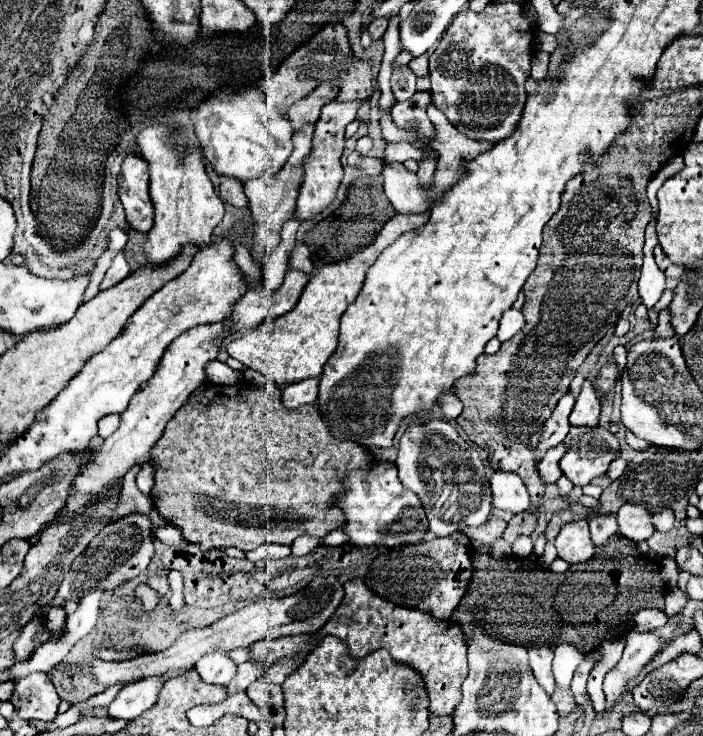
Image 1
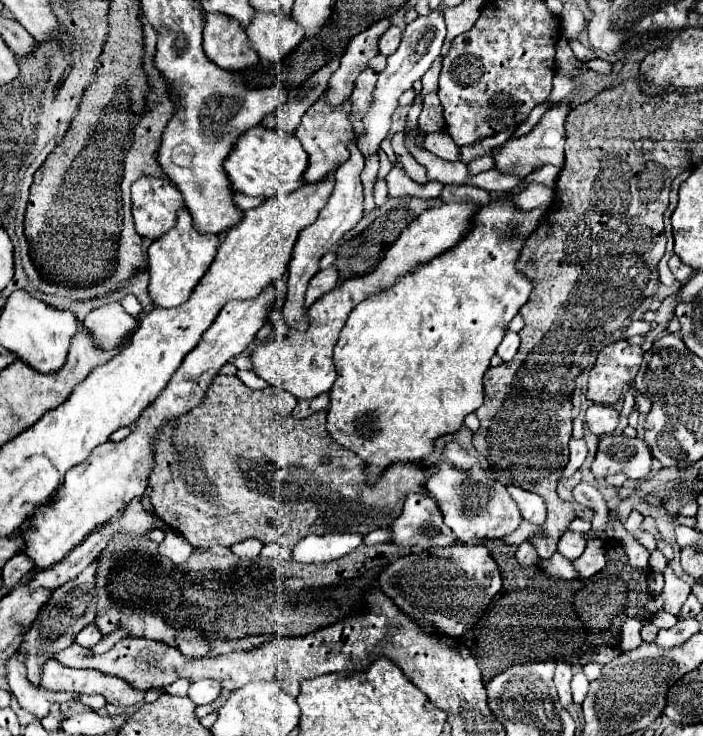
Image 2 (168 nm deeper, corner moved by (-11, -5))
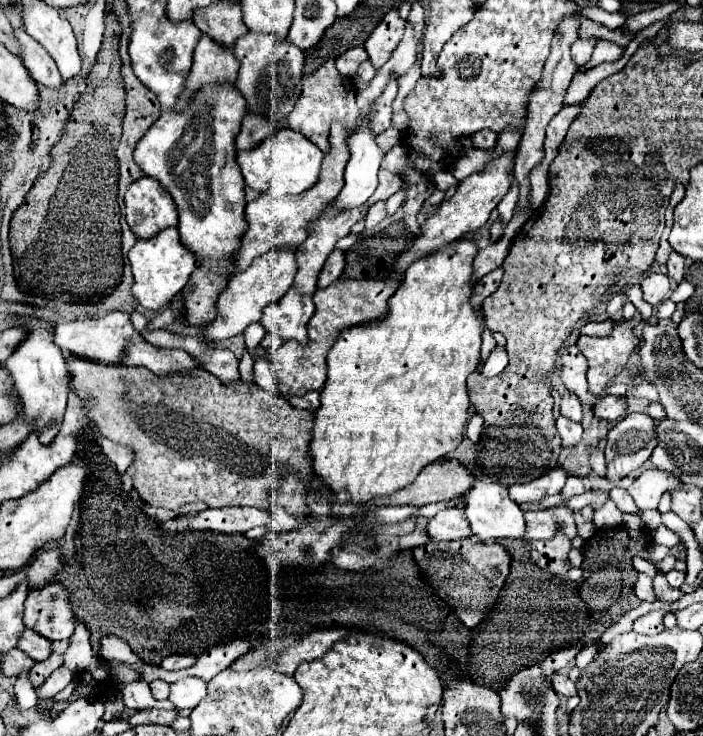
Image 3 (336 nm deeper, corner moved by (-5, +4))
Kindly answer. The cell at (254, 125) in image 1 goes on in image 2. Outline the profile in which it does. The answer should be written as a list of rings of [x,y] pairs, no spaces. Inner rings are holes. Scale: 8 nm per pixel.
[[[255,125],[237,139],[223,161],[223,167],[235,193],[255,197],[271,197],[275,193],[287,195],[301,187],[301,175],[307,169],[307,153],[293,133],[281,133],[277,129]]]

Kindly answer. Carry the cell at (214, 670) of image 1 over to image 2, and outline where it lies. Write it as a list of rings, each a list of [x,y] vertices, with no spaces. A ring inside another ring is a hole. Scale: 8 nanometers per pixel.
[[[201,679],[195,681],[195,685],[191,685],[189,689],[189,697],[197,703],[197,705],[207,705],[213,699],[217,699],[221,693],[221,681],[217,679]]]

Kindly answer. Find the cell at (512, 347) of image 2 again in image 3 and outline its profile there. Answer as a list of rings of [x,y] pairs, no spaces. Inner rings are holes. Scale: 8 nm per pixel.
[[[495,348],[493,352],[491,352],[491,356],[487,358],[487,362],[483,364],[483,368],[481,368],[481,374],[485,376],[485,378],[493,378],[493,376],[497,376],[497,374],[501,374],[503,372],[503,368],[507,366],[507,352],[505,352],[505,348]]]

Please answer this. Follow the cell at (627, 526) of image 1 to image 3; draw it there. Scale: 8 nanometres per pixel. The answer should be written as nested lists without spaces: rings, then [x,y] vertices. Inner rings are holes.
[[[607,500],[601,508],[595,510],[593,524],[595,524],[595,528],[615,528],[621,524],[621,516],[623,514],[619,512],[619,508],[611,500]]]

